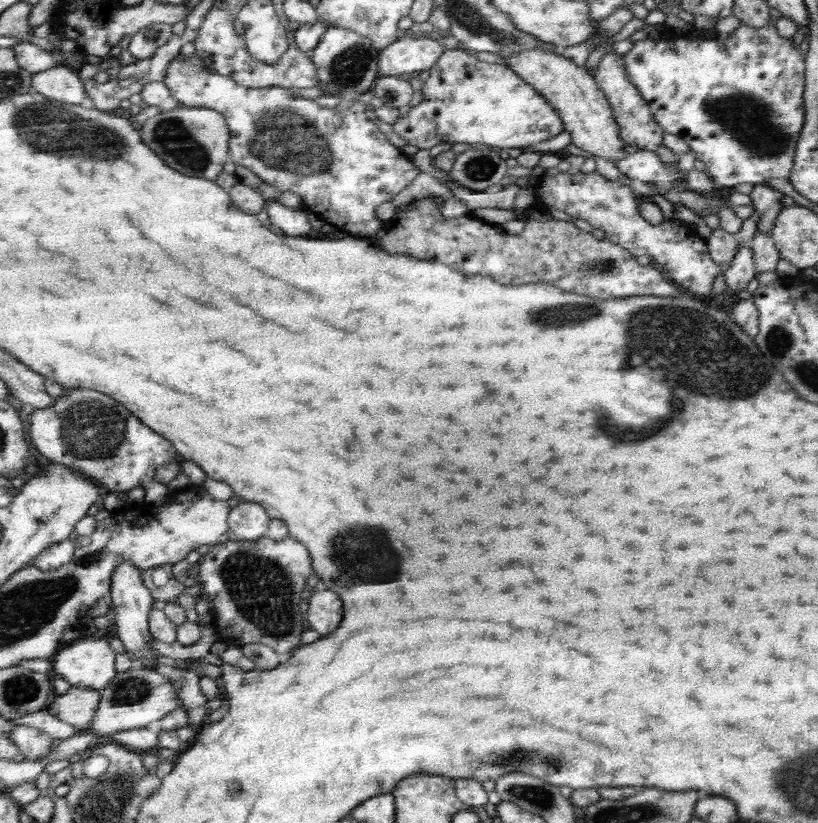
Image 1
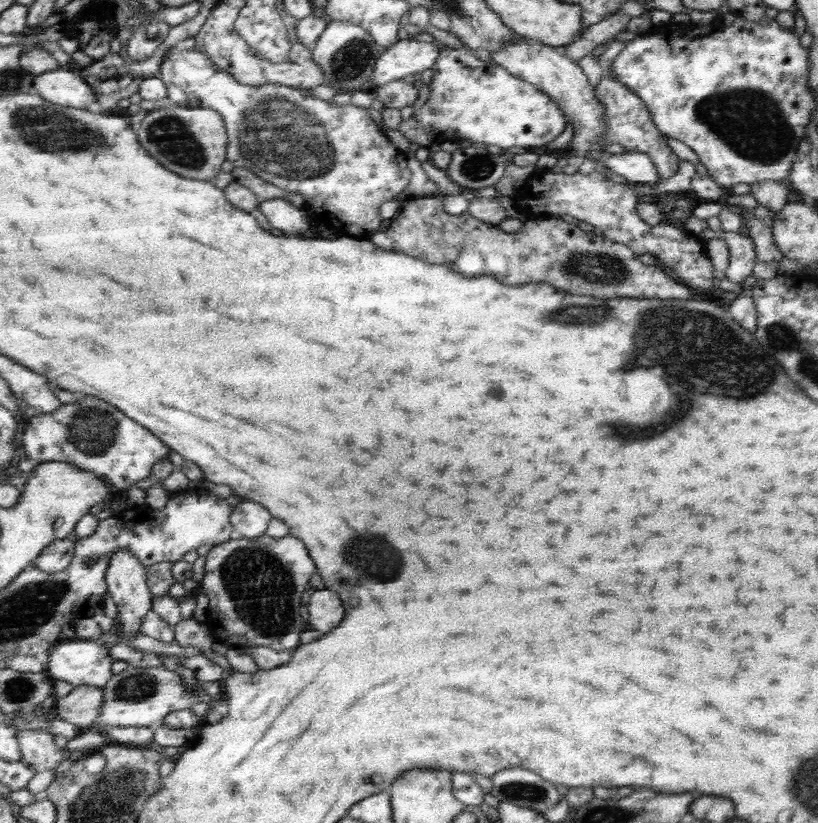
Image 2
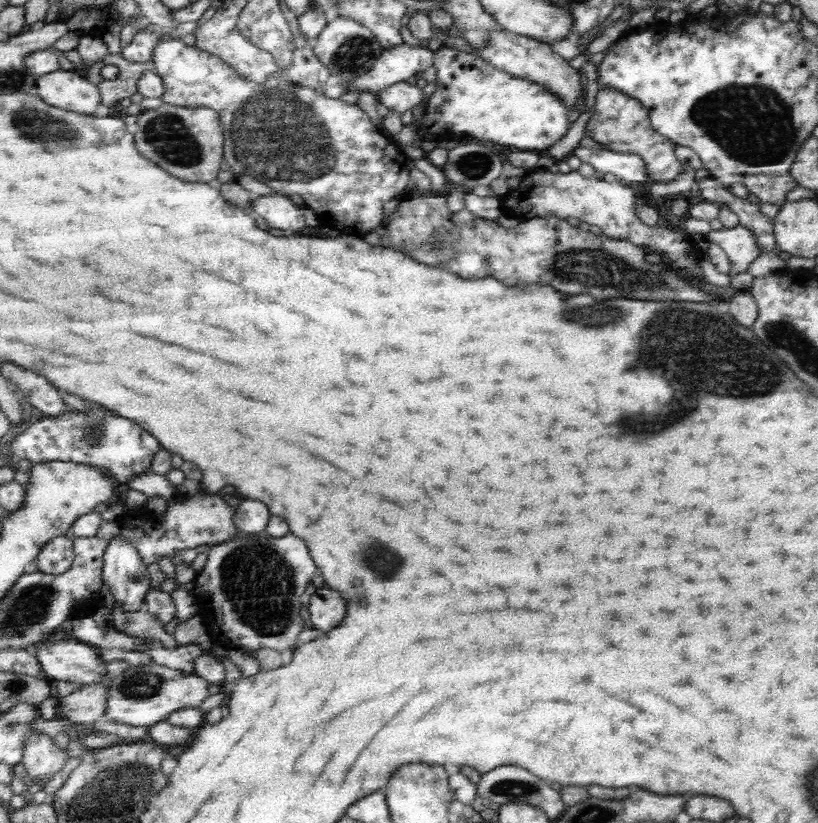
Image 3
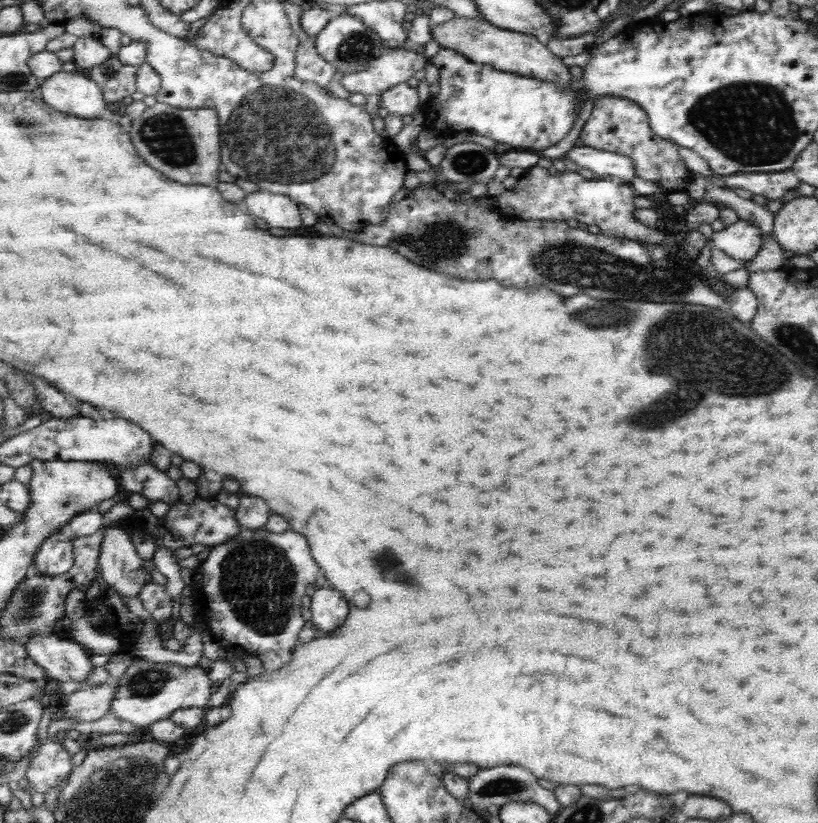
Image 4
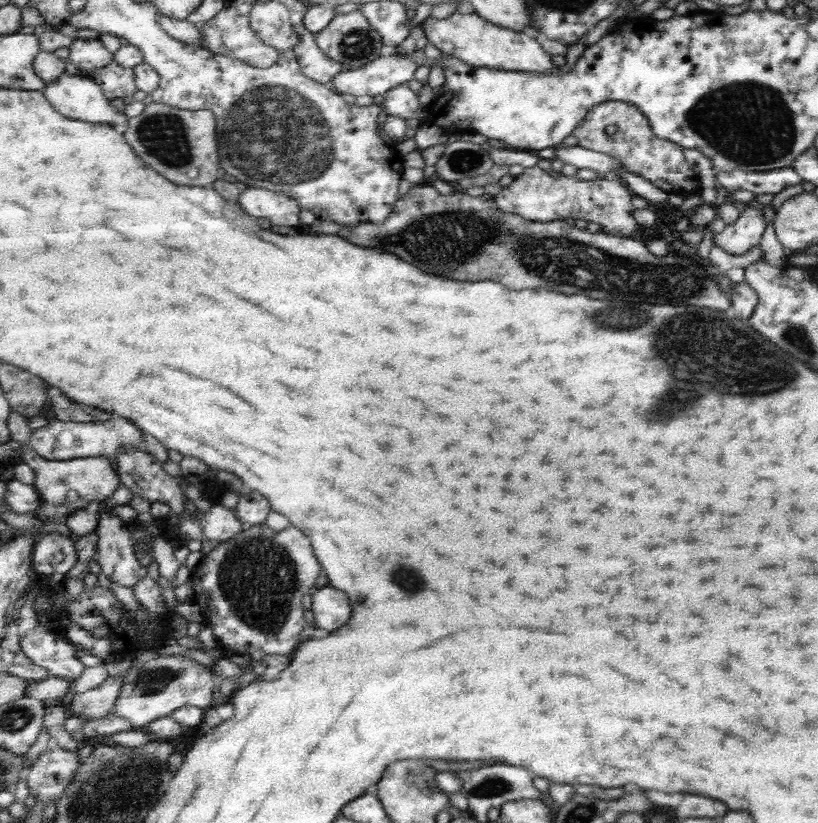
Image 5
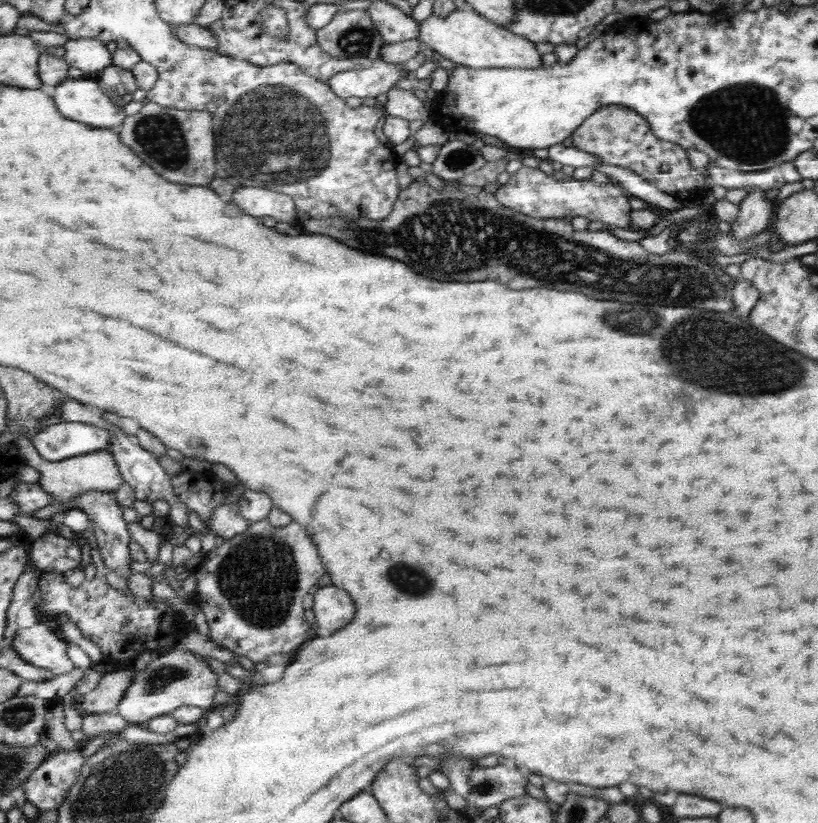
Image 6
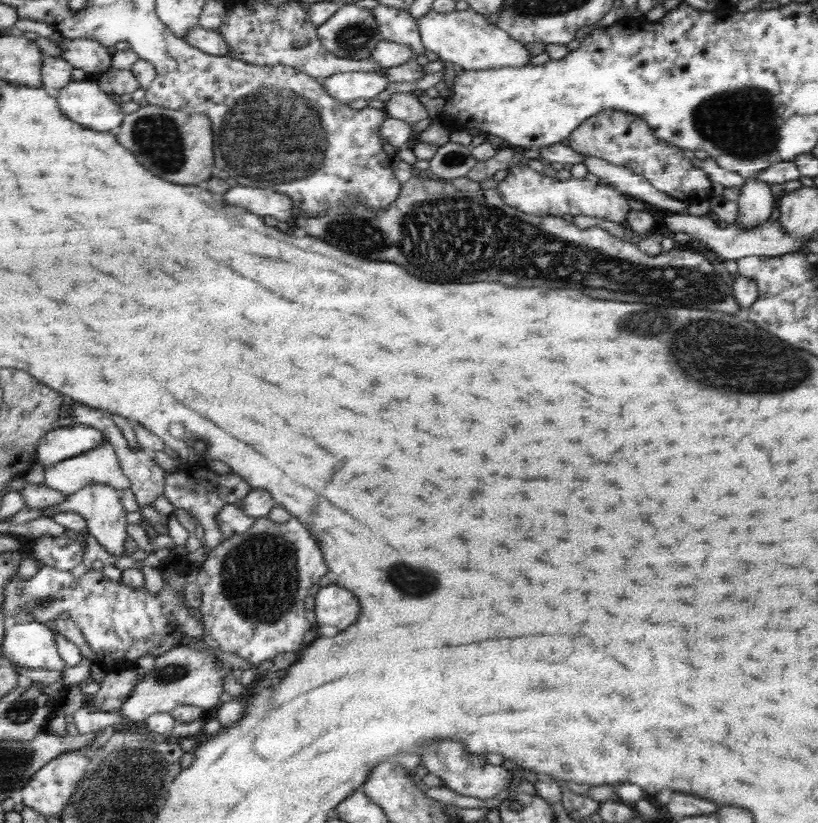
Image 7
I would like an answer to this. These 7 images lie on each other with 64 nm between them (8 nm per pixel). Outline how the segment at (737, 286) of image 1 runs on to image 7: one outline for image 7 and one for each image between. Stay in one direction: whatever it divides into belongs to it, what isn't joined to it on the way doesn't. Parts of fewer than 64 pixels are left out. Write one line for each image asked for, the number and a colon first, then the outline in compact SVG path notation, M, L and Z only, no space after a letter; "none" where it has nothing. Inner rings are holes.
2: M707 228L697 236L703 242L709 238L717 238L717 236L721 236L725 240L727 250L729 250L729 266L725 270L725 278L729 278L733 284L741 284L745 278L751 276L753 266L757 262L757 254L755 254L755 246L747 234L743 234L743 232L725 234L725 232L713 232Z
3: M733 226L727 230L711 230L707 234L707 240L711 244L717 244L733 264L729 270L729 276L747 272L749 264L761 254L753 232L749 232L745 226Z
4: M737 220L735 224L713 232L709 238L709 244L713 244L713 248L719 248L735 260L753 260L761 248L761 242L763 238L759 228L753 222L745 220Z
5: M751 200L749 208L743 210L735 222L731 222L721 234L713 234L713 246L719 246L733 256L743 256L743 252L757 246L767 226L761 208L761 204Z
6: M747 190L745 198L739 202L739 216L731 222L729 232L741 244L755 240L769 226L771 210L773 204L763 190Z
7: M745 180L743 186L739 188L737 208L739 214L735 226L743 230L751 230L767 222L773 210L773 194L769 190L769 184L761 180Z

